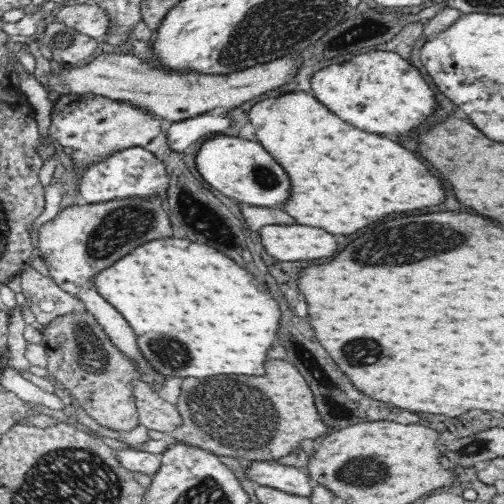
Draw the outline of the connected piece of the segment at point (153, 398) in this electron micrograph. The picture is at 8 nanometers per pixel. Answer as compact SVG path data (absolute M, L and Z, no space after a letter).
M136 379L133 382L133 393L139 424L168 435L181 423L176 405L163 400L148 383Z

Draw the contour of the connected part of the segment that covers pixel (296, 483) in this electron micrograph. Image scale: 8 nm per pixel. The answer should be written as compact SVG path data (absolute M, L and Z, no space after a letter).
M256 461L246 469L245 473L259 486L275 488L296 496L310 497L312 494L312 482L309 475L290 465Z

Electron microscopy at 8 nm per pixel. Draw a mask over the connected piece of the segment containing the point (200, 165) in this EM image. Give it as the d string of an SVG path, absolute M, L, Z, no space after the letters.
M214 135L206 139L195 158L196 168L200 176L228 196L236 198L240 203L257 207L280 208L289 197L290 180L280 164L258 141L246 140L228 135Z

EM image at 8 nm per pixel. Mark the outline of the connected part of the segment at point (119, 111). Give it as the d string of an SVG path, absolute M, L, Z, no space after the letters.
M78 94L66 98L60 95L51 109L51 120L48 128L49 145L37 148L41 159L56 158L62 148L72 148L70 154L74 170L88 169L88 166L102 162L112 152L120 152L132 146L145 147L162 130L162 119L144 111L142 107L126 101L108 99L100 95Z

